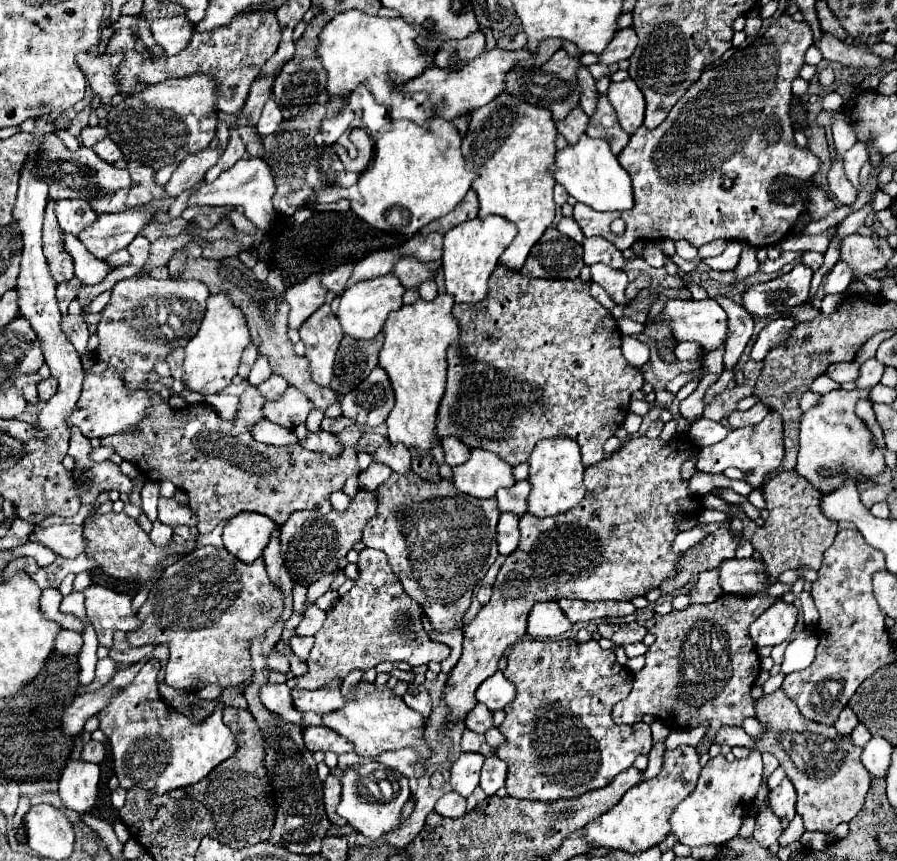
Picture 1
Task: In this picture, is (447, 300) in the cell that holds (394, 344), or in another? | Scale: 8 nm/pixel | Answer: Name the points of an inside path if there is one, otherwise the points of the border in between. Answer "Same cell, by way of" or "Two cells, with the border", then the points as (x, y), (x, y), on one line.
Same cell, by way of (433, 318)

